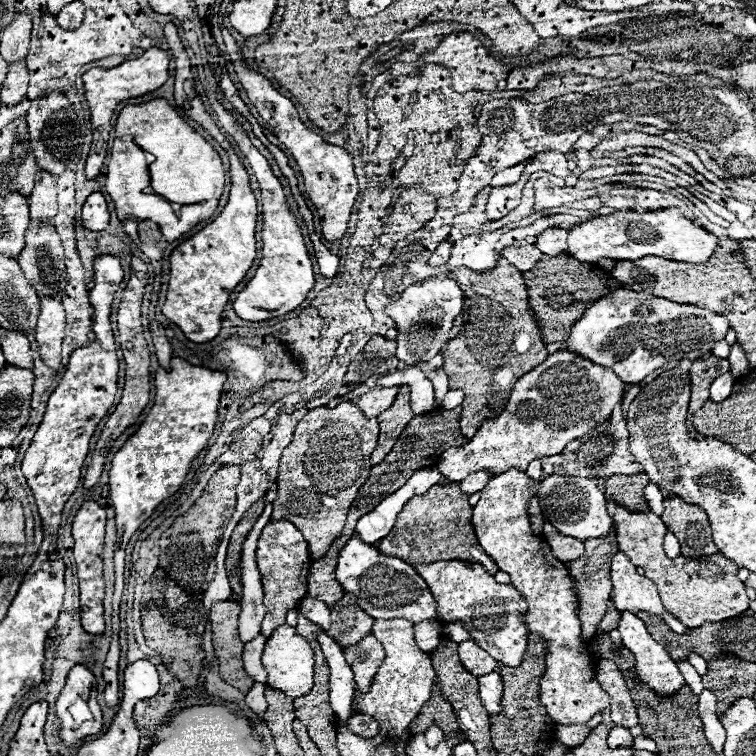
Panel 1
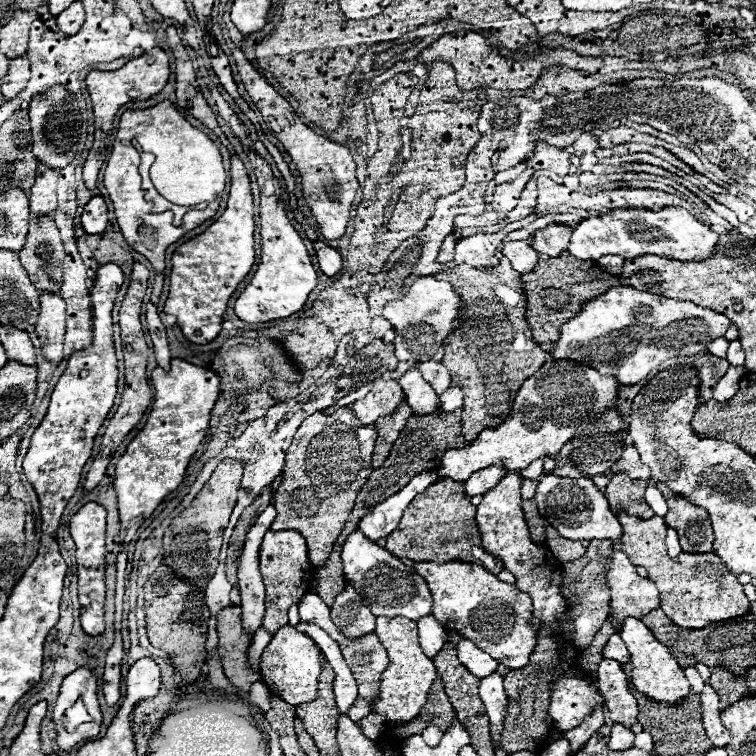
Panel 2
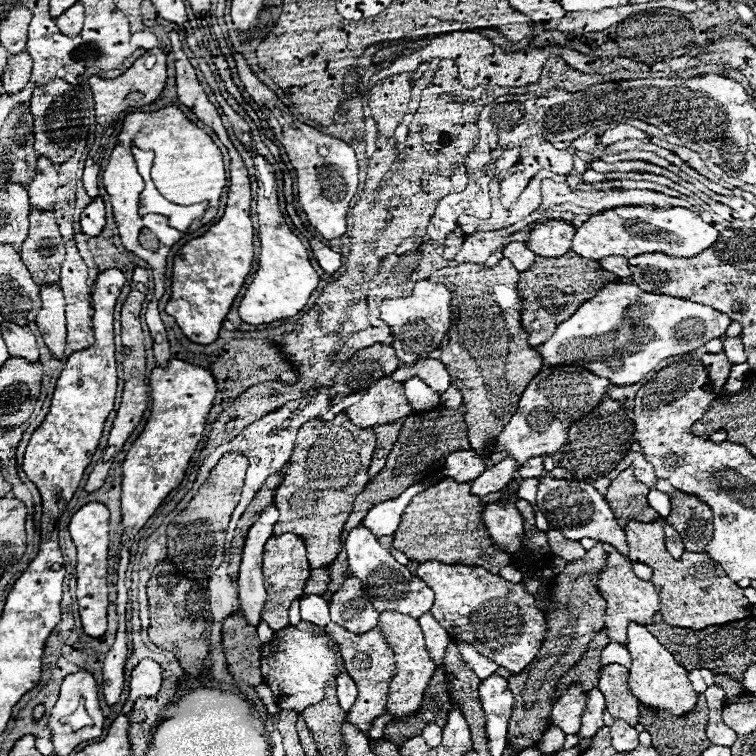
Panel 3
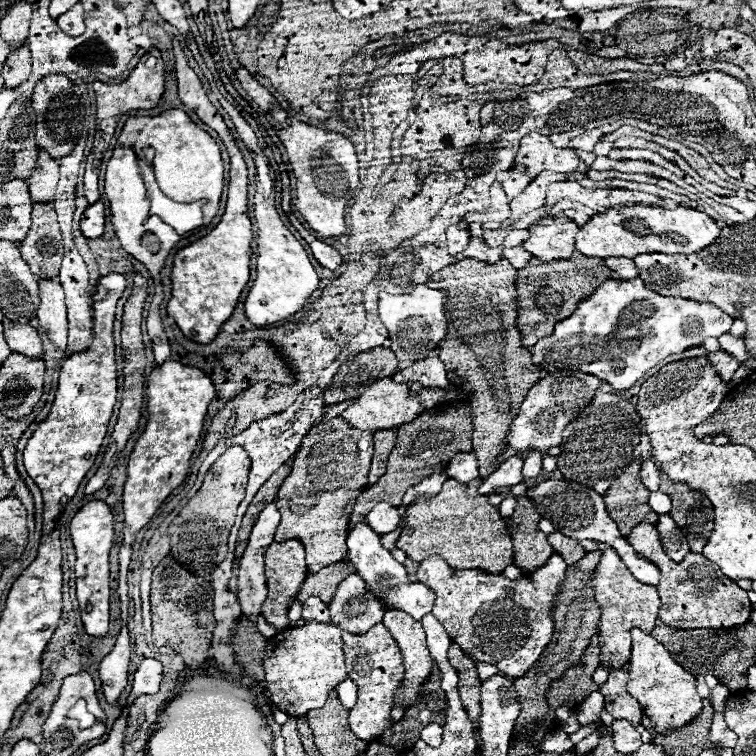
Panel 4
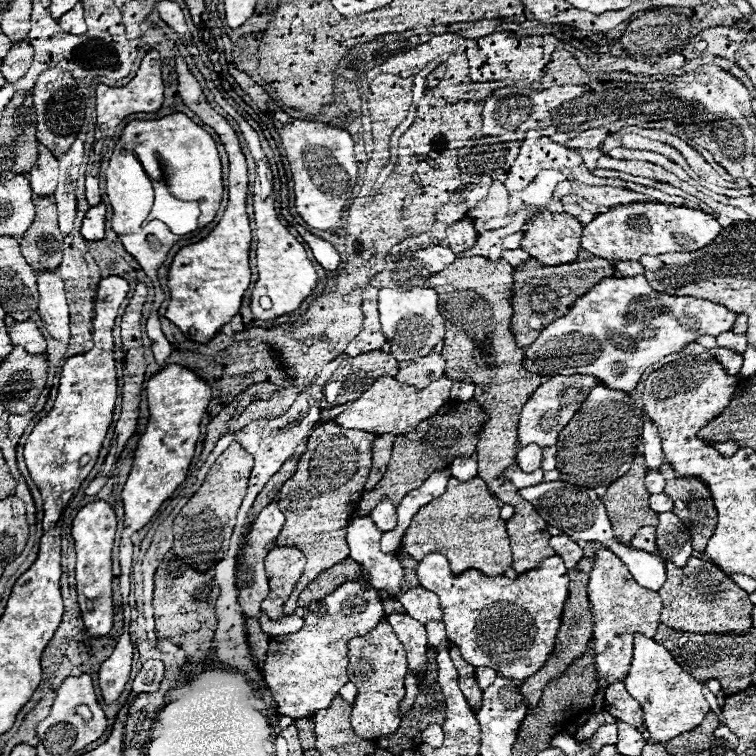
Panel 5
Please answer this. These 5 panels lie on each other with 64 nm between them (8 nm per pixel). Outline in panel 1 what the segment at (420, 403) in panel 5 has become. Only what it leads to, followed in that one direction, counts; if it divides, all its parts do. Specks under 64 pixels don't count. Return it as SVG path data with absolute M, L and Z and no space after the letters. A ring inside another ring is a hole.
M376 386L376 388L372 388L370 392L362 394L356 404L358 404L358 408L364 412L366 418L376 418L376 416L380 416L386 408L392 406L396 394L398 394L398 386L392 386L392 388Z

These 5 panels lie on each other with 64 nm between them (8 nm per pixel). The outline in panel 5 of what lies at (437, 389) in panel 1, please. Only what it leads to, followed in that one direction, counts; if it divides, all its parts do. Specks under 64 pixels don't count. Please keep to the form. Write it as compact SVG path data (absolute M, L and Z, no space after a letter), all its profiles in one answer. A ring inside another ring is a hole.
M432 352L432 354L424 356L424 358L412 360L410 366L400 368L396 380L422 390L430 382L434 382L434 380L438 380L442 376L444 376L444 358L440 354L436 354L436 352Z

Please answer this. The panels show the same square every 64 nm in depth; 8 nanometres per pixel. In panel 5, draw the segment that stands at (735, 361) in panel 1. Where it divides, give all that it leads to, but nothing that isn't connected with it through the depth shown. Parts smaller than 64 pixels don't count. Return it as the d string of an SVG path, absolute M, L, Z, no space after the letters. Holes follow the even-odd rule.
M722 332L722 336L718 336L716 340L718 340L720 348L730 348L730 350L740 352L740 354L744 354L744 350L748 346L746 338L740 334L734 334L734 332Z

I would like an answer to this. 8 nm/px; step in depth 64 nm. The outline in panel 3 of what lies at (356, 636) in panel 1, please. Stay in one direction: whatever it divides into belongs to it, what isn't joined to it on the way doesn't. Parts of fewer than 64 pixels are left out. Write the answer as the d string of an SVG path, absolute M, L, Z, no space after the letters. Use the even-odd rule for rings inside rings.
M348 576L348 580L332 596L330 614L336 624L354 634L376 628L380 618L380 612L376 612L372 602L362 594L362 584L354 576Z

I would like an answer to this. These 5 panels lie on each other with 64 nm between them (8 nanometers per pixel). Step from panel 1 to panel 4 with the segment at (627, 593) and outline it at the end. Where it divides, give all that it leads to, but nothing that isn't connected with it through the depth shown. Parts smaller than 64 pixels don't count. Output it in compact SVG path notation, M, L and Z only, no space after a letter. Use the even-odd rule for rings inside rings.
M608 548L602 554L602 560L594 572L592 588L594 588L594 598L602 608L602 618L598 628L600 642L602 642L600 662L606 664L608 668L624 668L630 658L630 628L636 626L636 628L642 628L644 632L650 632L658 618L660 598L658 598L656 586L634 580L634 576L626 568L626 564L620 560L620 556L612 548Z

